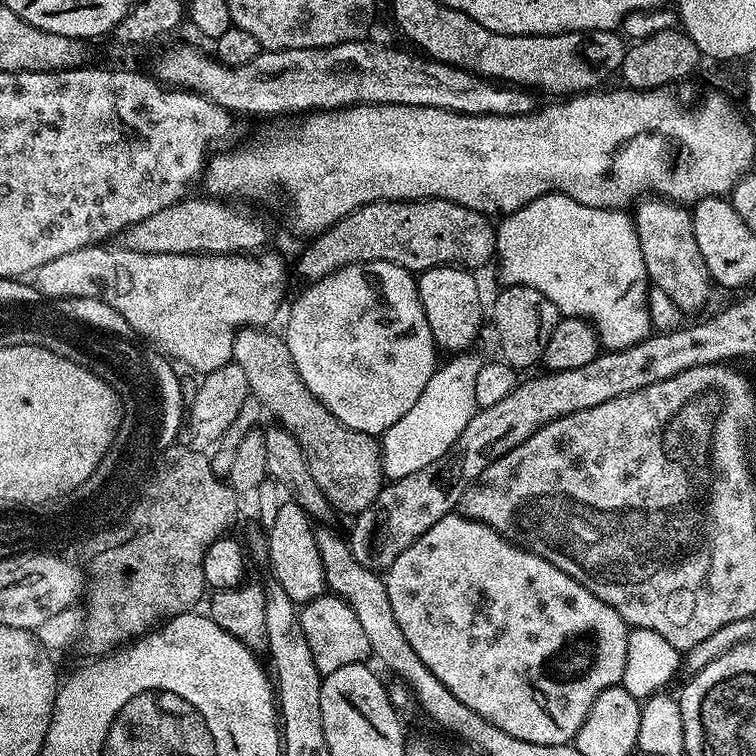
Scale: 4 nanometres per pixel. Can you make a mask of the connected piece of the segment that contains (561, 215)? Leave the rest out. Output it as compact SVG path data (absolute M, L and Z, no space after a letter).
M552 192L548 196L539 196L534 202L522 206L518 210L507 213L503 217L501 224L495 225L496 230L496 255L495 259L500 260L500 284L511 286L526 286L538 290L559 310L561 317L577 316L579 320L587 320L596 329L596 335L600 338L600 343L605 349L615 350L618 348L629 348L638 342L642 342L653 331L648 313L648 289L650 281L646 270L646 261L642 259L642 246L638 246L638 234L636 233L636 221L627 211L615 208L591 208L582 206L582 202L574 202L574 198L566 198L562 194Z

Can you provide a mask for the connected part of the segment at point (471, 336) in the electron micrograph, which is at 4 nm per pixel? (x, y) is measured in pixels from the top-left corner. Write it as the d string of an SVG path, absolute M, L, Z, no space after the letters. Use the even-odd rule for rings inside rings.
M459 266L447 268L431 268L419 273L416 289L420 292L422 310L426 310L426 318L430 322L430 334L434 338L437 349L448 351L448 354L464 354L476 340L480 332L480 288L471 271Z

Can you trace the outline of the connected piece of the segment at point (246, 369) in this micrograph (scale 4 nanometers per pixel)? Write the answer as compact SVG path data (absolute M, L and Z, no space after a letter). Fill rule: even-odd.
M247 327L237 331L232 342L232 360L246 374L249 393L256 395L265 413L272 416L277 425L286 429L302 446L302 454L306 454L306 466L310 466L310 474L314 474L314 482L322 494L336 509L337 513L355 518L362 510L366 510L378 498L378 494L386 483L384 474L384 453L379 439L362 430L354 430L346 426L302 382L298 370L294 366L294 358L290 358L290 350L286 346L283 335L276 336L272 330L263 327Z

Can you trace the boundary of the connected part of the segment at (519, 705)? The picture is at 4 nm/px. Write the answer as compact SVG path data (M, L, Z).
M459 514L444 516L422 538L418 538L383 573L382 579L386 586L386 594L390 594L390 606L394 610L394 622L398 622L398 627L402 629L402 634L406 634L406 642L410 642L414 654L426 662L430 674L458 698L458 702L470 706L474 714L482 714L486 722L498 726L498 730L506 730L510 738L522 738L522 742L539 742L542 746L558 746L559 744L570 744L575 741L578 730L590 710L594 706L594 698L602 694L602 690L617 687L624 679L626 670L626 642L630 625L624 621L602 598L590 594L586 586L574 582L570 574L562 574L558 566L546 562L546 558L538 558L532 552L527 552L525 548L517 548L506 538L499 536L490 526L486 526L480 520L467 520Z

